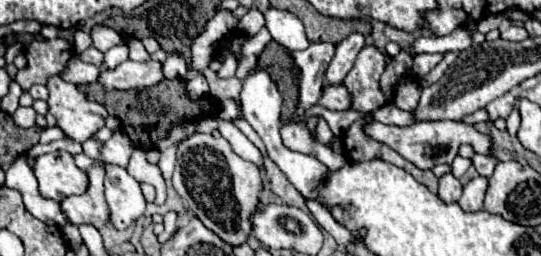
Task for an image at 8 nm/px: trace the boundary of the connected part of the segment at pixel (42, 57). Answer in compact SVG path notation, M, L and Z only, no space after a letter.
M44 25L40 35L44 35L44 39L30 43L30 47L26 49L28 65L16 75L16 81L24 91L28 91L34 83L46 83L48 77L58 75L64 69L64 63L74 53L72 45L58 37L56 27Z

